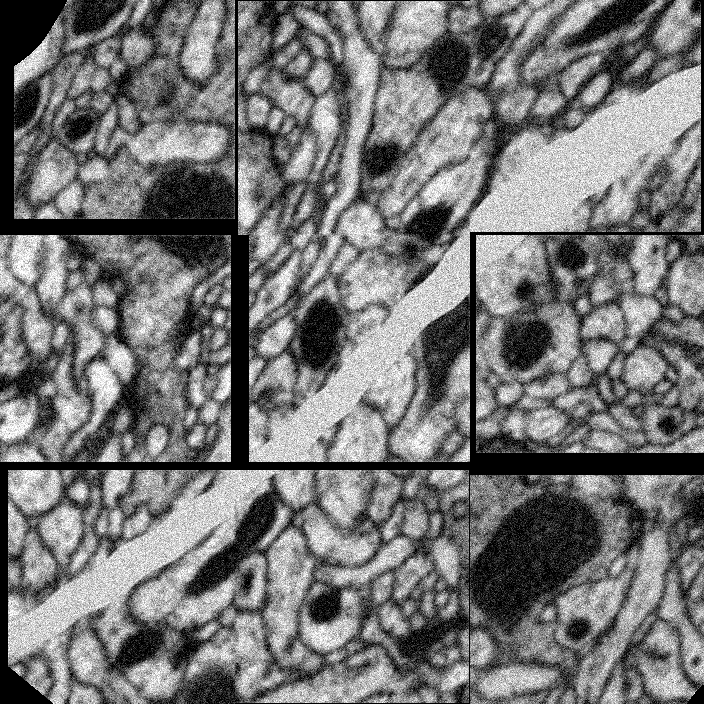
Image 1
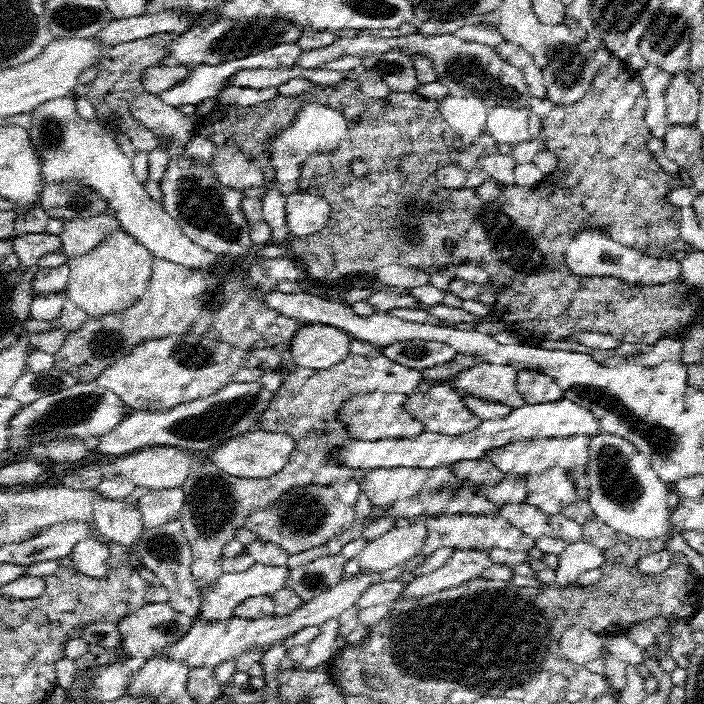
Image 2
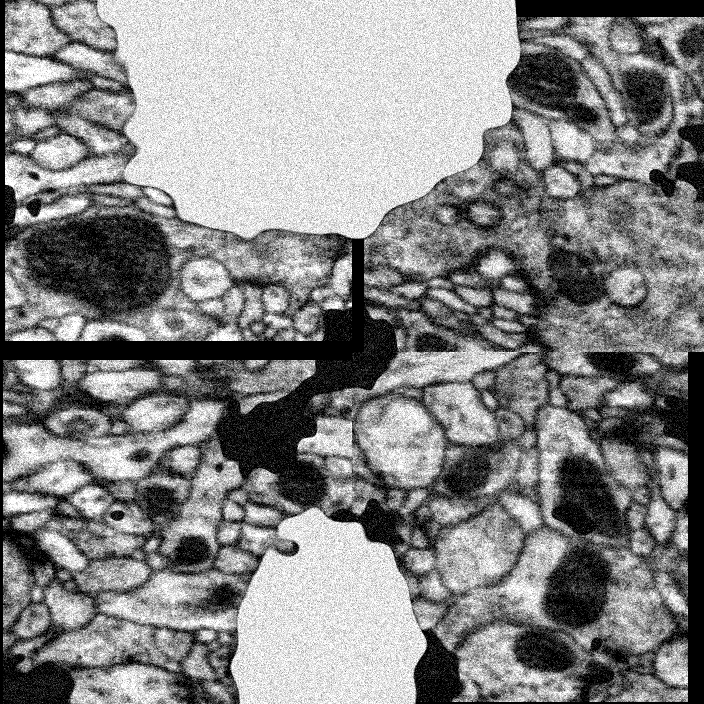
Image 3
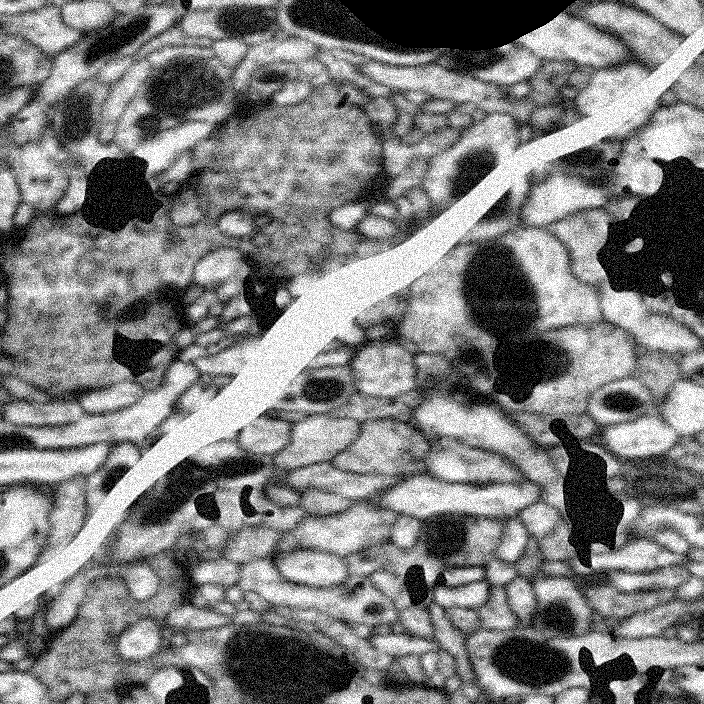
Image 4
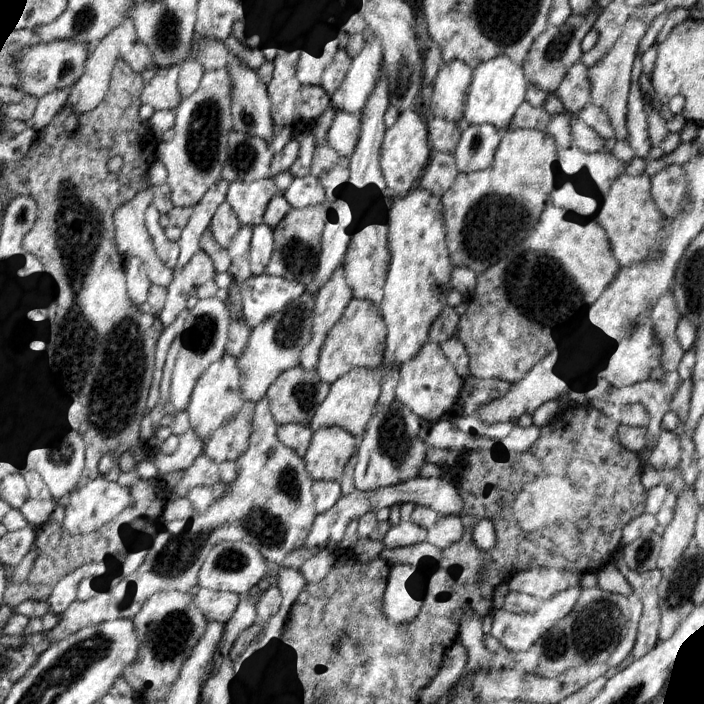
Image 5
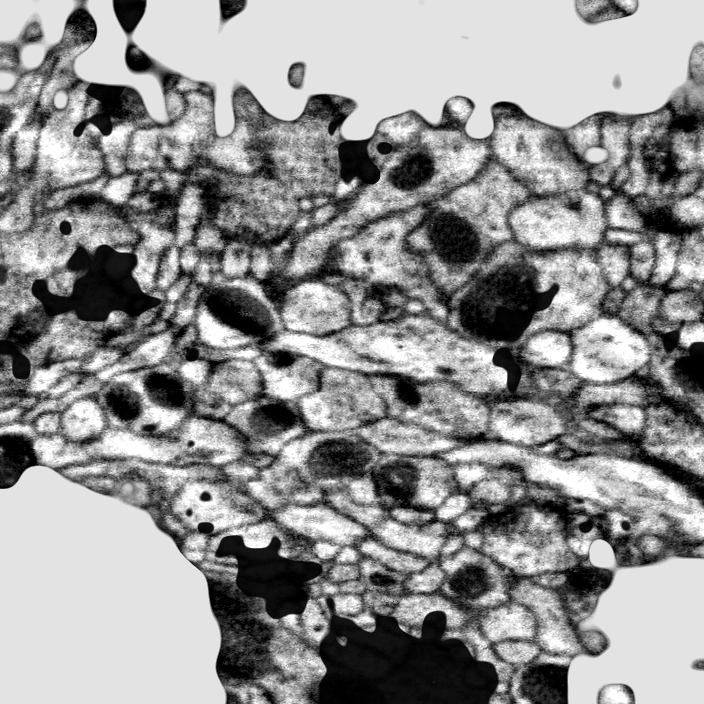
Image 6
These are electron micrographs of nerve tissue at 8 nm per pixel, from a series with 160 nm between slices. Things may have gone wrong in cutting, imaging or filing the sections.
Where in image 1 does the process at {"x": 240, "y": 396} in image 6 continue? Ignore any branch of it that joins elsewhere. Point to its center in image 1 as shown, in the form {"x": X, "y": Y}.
{"x": 292, "y": 476}

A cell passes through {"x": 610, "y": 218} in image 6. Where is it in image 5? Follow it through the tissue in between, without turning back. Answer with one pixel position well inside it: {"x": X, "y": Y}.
{"x": 609, "y": 79}

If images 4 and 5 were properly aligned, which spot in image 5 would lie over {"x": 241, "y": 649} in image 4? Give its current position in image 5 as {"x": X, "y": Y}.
{"x": 113, "y": 408}

